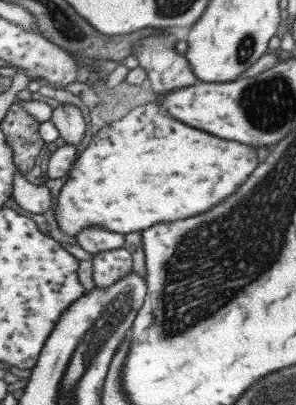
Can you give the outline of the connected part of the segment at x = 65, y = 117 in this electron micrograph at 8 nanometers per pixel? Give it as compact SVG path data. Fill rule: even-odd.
M62 103L54 111L51 122L60 130L61 138L68 144L78 146L86 134L86 118L82 110L72 103Z

